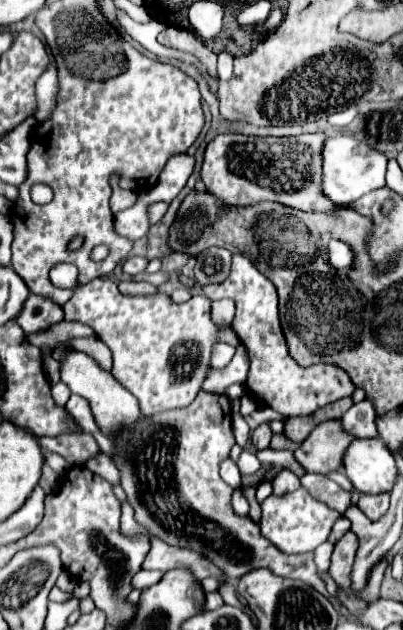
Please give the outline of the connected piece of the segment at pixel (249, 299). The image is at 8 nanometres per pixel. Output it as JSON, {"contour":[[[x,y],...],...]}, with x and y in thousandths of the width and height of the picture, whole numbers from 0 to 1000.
{"contour":[[[583,403],[568,438],[548,451],[506,452],[501,459],[519,476],[573,473],[588,483],[578,524],[588,527],[618,562],[618,594],[608,603],[608,616],[633,638],[653,638],[707,663],[767,660],[782,651],[881,622],[866,594],[851,584],[821,578],[782,578],[752,584],[717,565],[707,552],[707,533],[692,514],[687,460],[672,444],[648,435],[613,406]]]}

